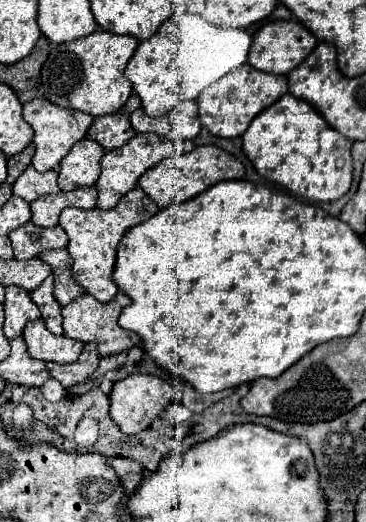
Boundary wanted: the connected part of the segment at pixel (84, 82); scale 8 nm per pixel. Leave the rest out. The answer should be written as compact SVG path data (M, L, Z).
M102 29L94 31L92 35L54 45L42 67L44 97L60 107L66 107L68 101L72 109L90 113L94 117L118 111L132 93L132 83L124 77L124 69L136 47L138 39L106 33Z

